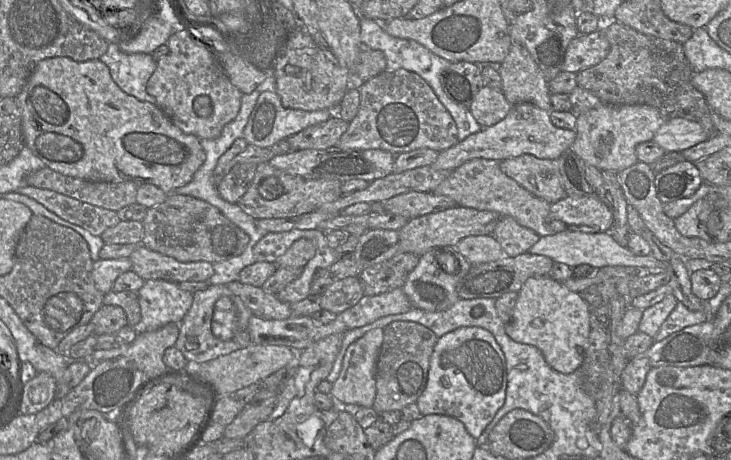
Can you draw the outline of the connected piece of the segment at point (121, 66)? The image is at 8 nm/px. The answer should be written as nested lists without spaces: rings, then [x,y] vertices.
[[[110,43],[100,60],[108,66],[112,79],[121,90],[140,101],[156,104],[156,99],[146,91],[148,80],[157,67],[151,54],[127,54],[119,49],[117,43]]]

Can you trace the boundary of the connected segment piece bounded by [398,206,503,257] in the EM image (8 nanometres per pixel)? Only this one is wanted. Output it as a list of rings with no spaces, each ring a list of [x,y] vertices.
[[[455,206],[444,211],[433,212],[409,220],[399,232],[400,252],[408,252],[421,257],[427,251],[446,246],[456,246],[468,236],[492,235],[497,223],[503,216],[493,211]]]

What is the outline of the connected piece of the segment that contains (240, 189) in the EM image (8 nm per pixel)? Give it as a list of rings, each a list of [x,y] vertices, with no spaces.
[[[255,163],[233,165],[217,186],[221,198],[230,203],[238,203],[249,189],[255,176],[256,167]]]

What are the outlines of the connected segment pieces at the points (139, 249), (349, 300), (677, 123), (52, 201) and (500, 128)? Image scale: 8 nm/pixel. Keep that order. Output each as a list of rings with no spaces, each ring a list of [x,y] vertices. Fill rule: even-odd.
[[[139,244],[129,256],[131,270],[145,281],[159,279],[180,283],[208,281],[214,273],[213,264],[206,261],[180,262]]]
[[[359,277],[335,280],[320,296],[320,307],[338,315],[357,304],[363,296]]]
[[[668,117],[656,131],[653,141],[666,152],[681,152],[707,138],[701,124],[682,117]]]
[[[27,186],[17,192],[38,201],[62,219],[86,229],[95,236],[101,236],[106,229],[121,221],[114,210],[94,206],[53,190]]]
[[[522,102],[514,104],[505,118],[498,123],[482,128],[450,149],[440,152],[431,167],[438,171],[451,172],[472,159],[483,158],[500,162],[523,154],[533,155],[539,159],[557,160],[572,147],[575,139],[576,131],[554,126],[548,111],[531,103]]]

